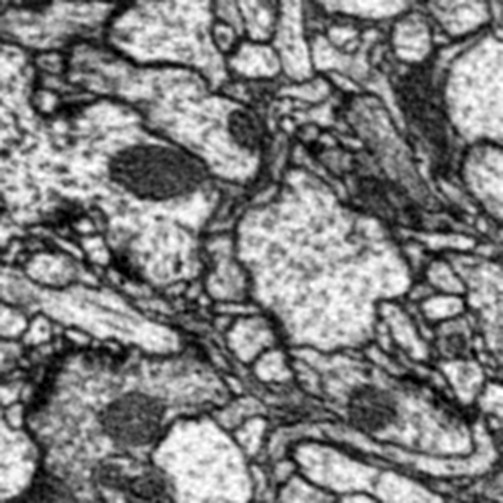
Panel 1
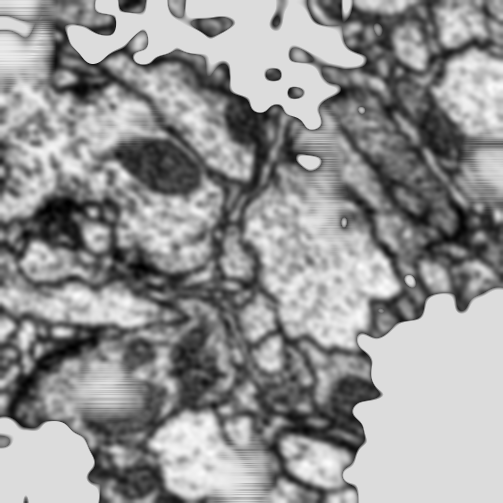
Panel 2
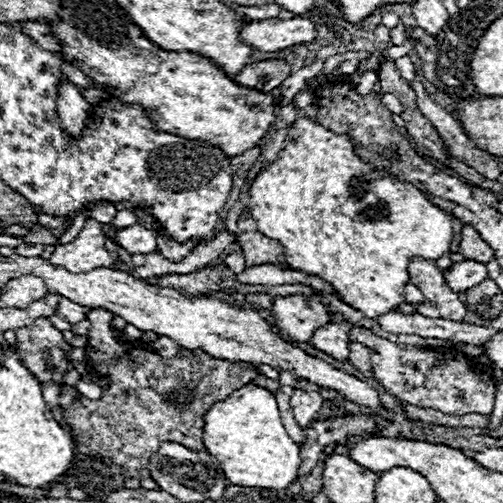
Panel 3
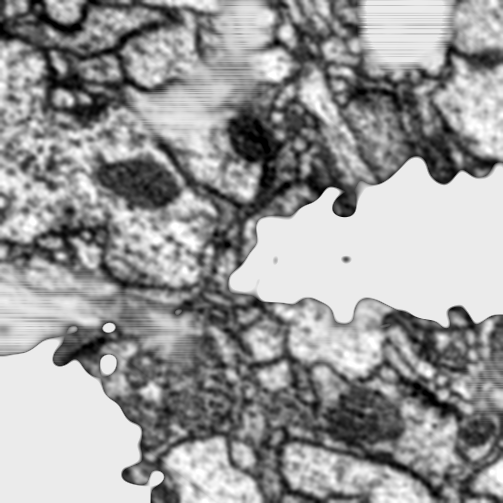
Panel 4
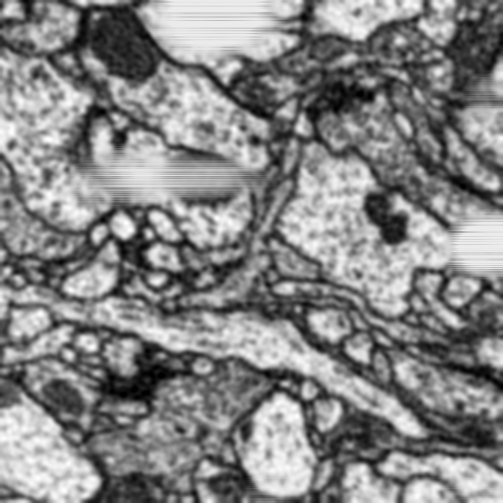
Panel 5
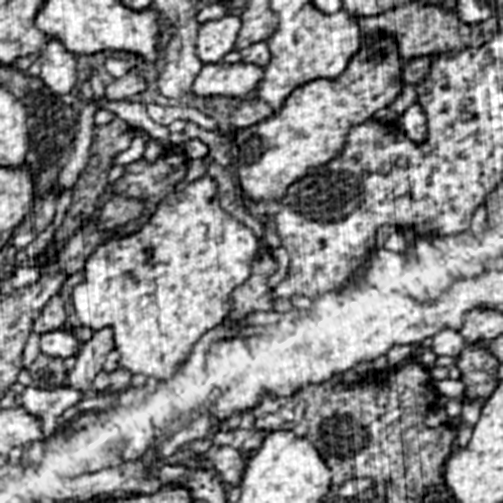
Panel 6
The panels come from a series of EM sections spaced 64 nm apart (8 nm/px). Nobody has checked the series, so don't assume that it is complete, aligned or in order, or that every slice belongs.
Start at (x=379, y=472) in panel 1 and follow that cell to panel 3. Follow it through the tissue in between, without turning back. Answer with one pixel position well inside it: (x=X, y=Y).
(x=464, y=484)

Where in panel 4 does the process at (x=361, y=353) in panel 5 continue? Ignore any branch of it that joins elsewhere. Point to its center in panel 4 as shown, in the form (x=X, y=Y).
(x=273, y=378)

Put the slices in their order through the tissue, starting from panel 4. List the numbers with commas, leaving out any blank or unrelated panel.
4, 2, 1, 6, 3, 5

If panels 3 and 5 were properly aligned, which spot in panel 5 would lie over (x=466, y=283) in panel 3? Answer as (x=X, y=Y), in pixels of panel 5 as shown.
(x=468, y=298)

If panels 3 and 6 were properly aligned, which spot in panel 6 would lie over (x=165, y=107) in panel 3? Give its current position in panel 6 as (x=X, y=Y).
(x=338, y=131)

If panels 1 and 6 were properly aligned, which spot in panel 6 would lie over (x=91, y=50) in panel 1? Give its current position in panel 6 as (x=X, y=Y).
(x=370, y=65)

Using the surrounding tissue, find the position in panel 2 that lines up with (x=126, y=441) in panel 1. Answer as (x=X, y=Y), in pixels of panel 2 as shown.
(x=120, y=429)

